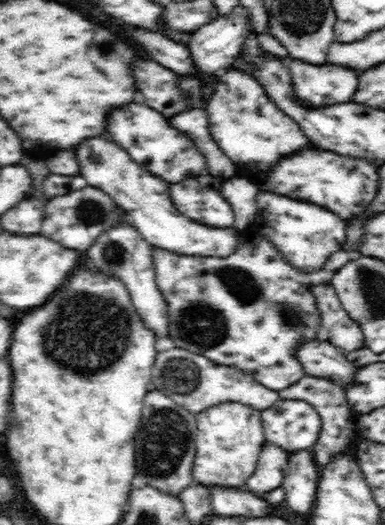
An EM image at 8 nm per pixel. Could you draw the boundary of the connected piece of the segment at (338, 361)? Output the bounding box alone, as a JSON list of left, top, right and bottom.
[293,338,357,386]

